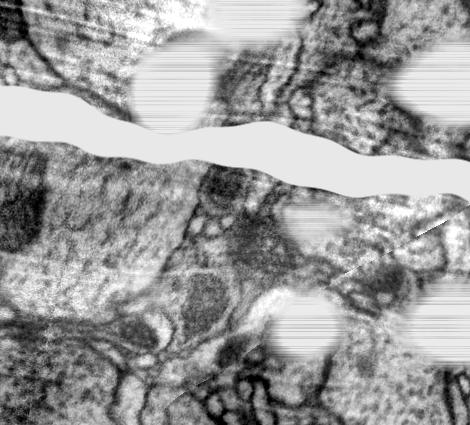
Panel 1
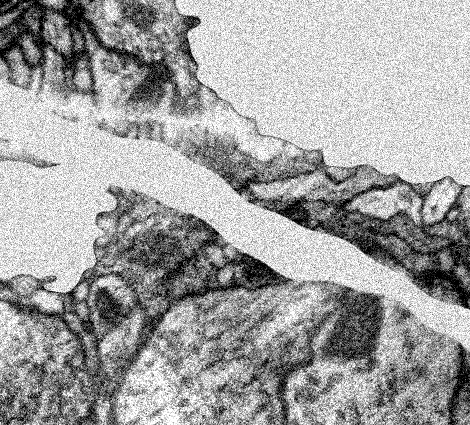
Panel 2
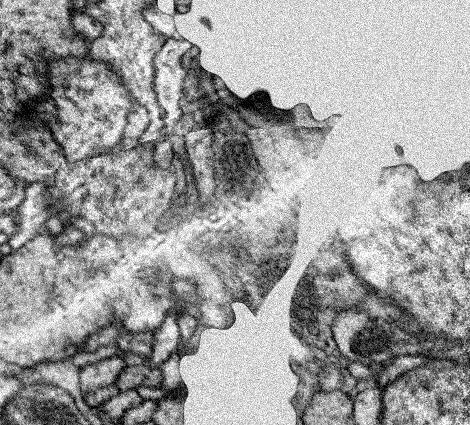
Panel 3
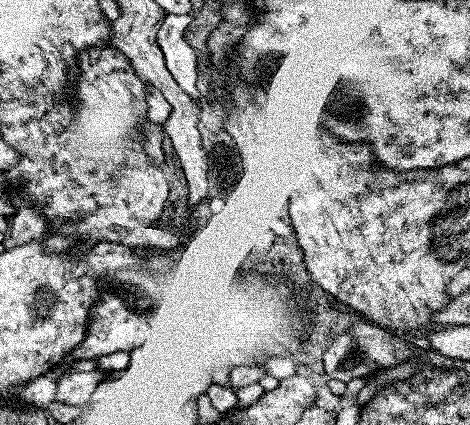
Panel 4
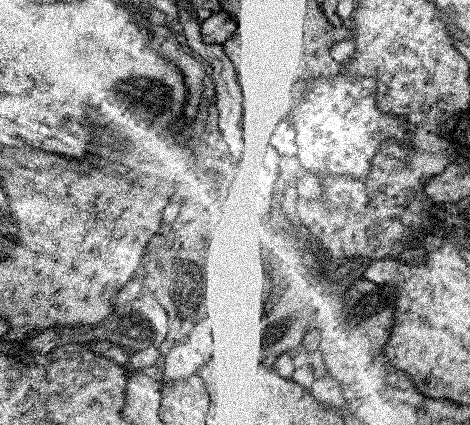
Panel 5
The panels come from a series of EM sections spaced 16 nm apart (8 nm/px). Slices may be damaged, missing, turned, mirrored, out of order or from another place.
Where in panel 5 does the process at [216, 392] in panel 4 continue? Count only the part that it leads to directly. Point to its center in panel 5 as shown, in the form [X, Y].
[304, 376]

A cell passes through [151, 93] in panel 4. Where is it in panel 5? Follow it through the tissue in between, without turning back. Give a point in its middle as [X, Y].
[281, 137]

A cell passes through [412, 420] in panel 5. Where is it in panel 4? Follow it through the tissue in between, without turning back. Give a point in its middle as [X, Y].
[74, 389]

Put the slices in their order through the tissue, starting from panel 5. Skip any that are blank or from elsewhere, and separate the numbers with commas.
5, 1, 3, 2, 4

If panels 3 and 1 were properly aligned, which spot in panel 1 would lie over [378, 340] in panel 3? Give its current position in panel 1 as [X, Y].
[132, 332]

